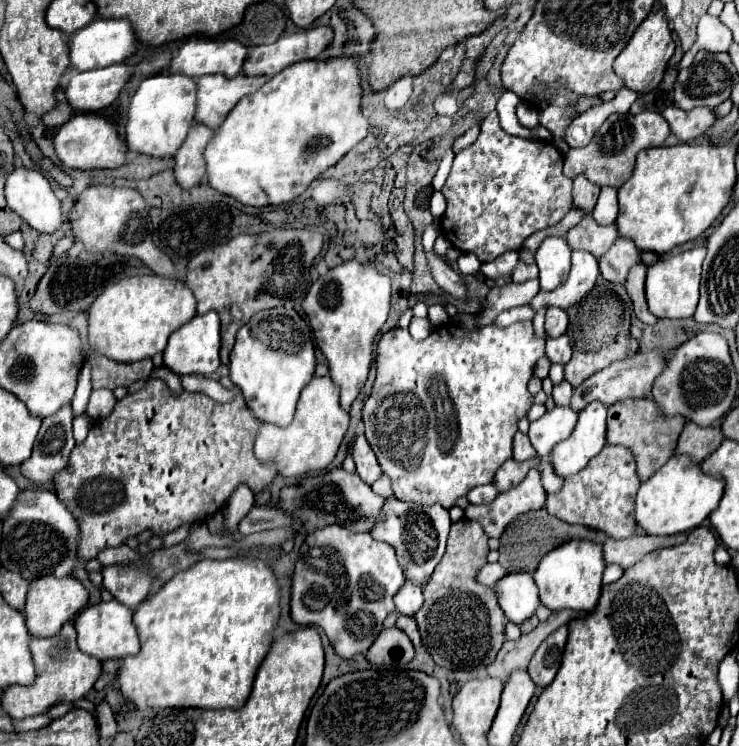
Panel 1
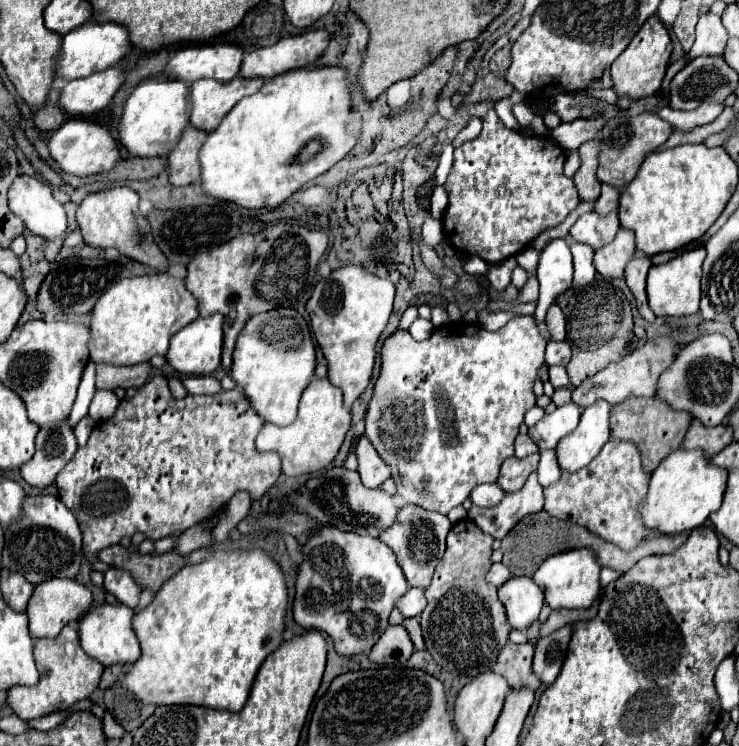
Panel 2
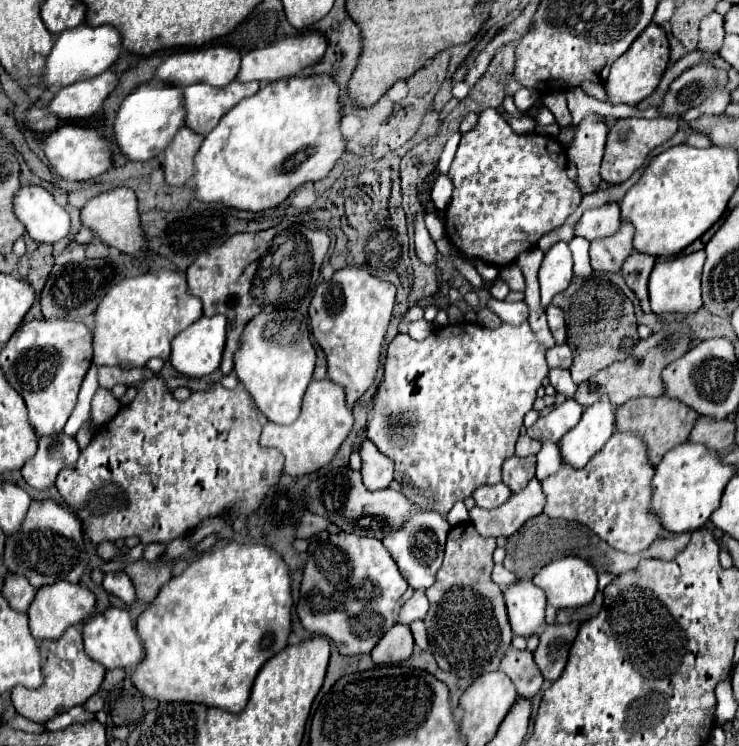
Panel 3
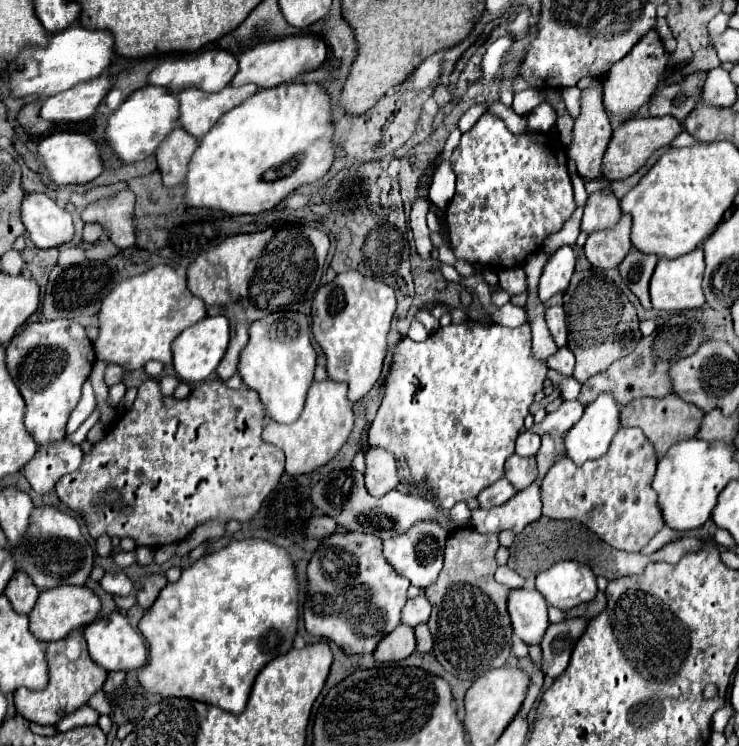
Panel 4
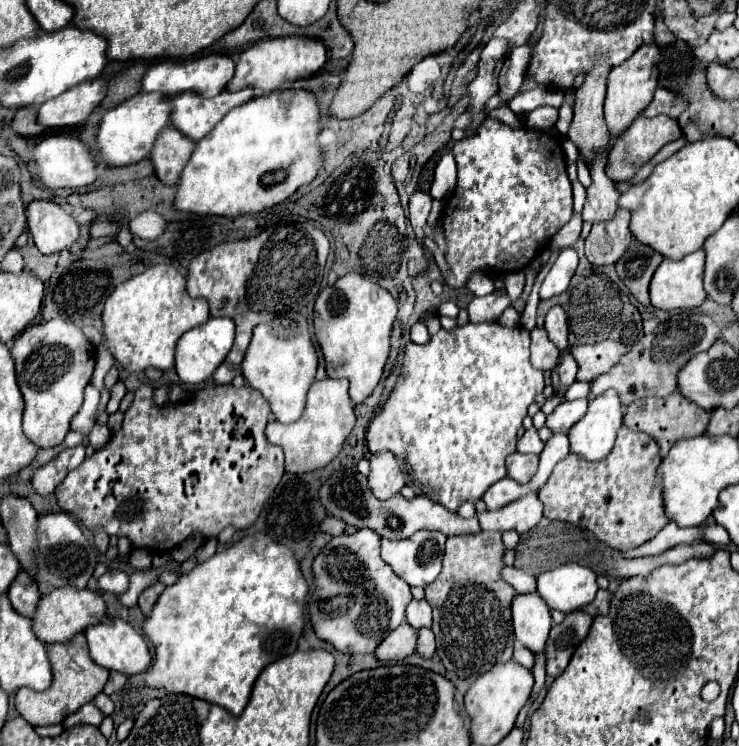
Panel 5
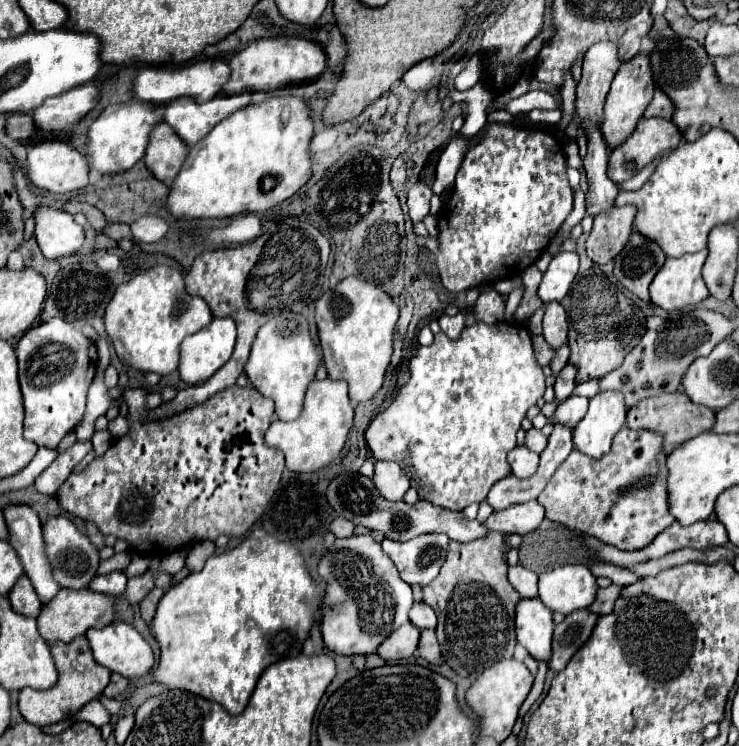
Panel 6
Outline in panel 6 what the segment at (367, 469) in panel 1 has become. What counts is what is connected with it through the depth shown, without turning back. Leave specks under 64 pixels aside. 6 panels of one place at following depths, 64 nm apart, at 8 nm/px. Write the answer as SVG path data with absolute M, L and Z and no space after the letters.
M378 460L374 468L376 468L374 484L378 492L386 500L402 500L410 488L410 480L404 474L404 470L396 462L382 462L382 460Z

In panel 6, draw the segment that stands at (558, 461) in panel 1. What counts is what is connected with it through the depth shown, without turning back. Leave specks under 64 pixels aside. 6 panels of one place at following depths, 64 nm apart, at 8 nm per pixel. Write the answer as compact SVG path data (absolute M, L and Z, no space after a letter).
M606 390L590 398L588 414L572 430L574 448L600 458L610 450L612 438L626 424L628 408L624 404L624 394L620 390Z

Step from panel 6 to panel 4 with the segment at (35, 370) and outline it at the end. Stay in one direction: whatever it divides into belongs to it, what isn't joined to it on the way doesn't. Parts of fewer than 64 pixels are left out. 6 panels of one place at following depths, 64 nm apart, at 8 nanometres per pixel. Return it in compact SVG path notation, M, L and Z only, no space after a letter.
M50 320L26 324L6 348L10 374L24 396L24 426L38 446L60 442L66 436L70 412L80 402L82 384L88 380L96 354L84 328L72 320Z

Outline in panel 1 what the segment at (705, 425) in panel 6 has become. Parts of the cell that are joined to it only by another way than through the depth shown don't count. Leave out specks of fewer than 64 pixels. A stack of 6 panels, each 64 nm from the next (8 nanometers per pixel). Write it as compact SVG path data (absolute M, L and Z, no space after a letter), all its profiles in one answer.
M652 398L622 400L608 408L608 444L624 444L632 448L636 456L636 464L638 464L638 476L642 480L648 480L676 452L678 436L684 424L686 424L684 416L666 418Z

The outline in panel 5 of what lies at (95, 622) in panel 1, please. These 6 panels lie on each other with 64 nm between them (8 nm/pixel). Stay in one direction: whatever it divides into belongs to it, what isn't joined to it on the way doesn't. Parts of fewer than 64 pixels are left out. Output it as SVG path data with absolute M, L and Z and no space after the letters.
M106 618L102 624L88 628L84 634L88 640L92 660L106 670L116 670L116 672L122 672L126 676L132 676L132 674L146 672L152 664L150 648L144 642L144 638L128 622L124 622L120 618Z

